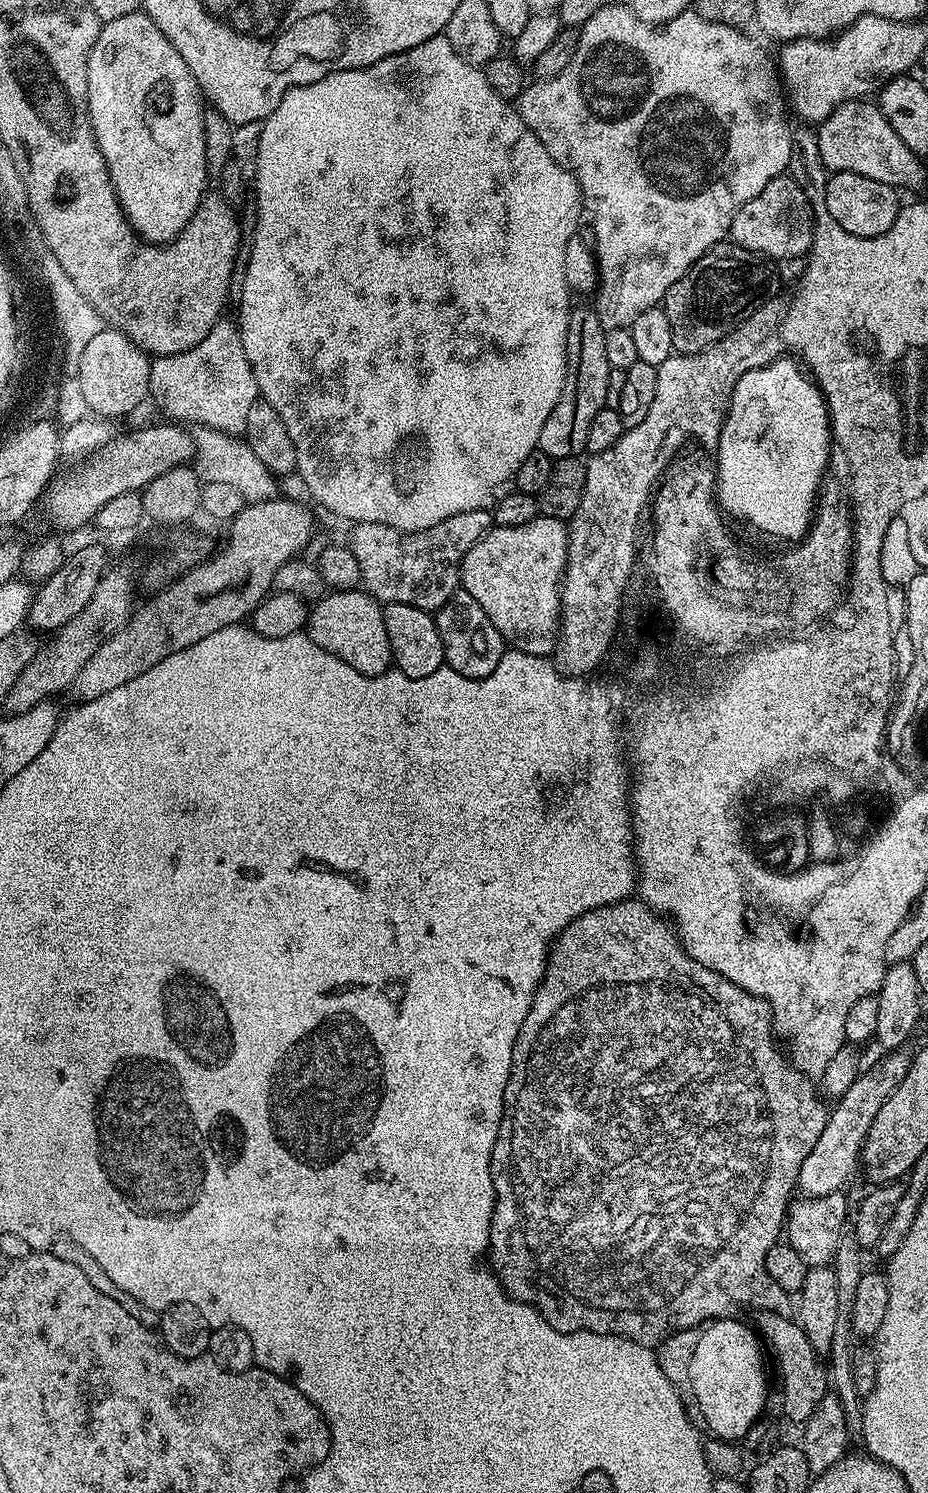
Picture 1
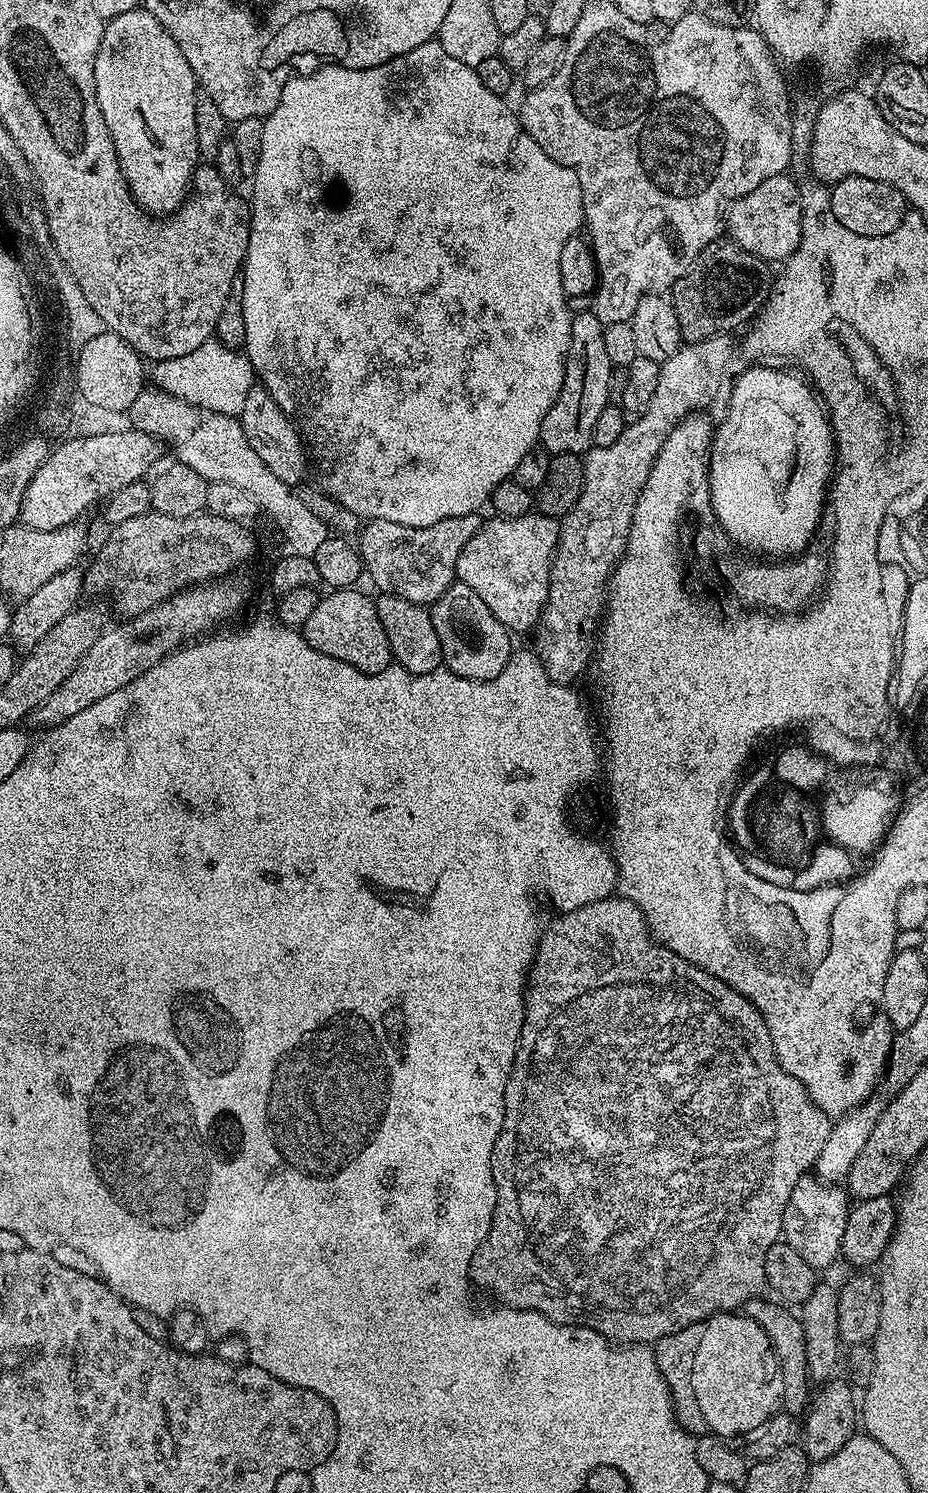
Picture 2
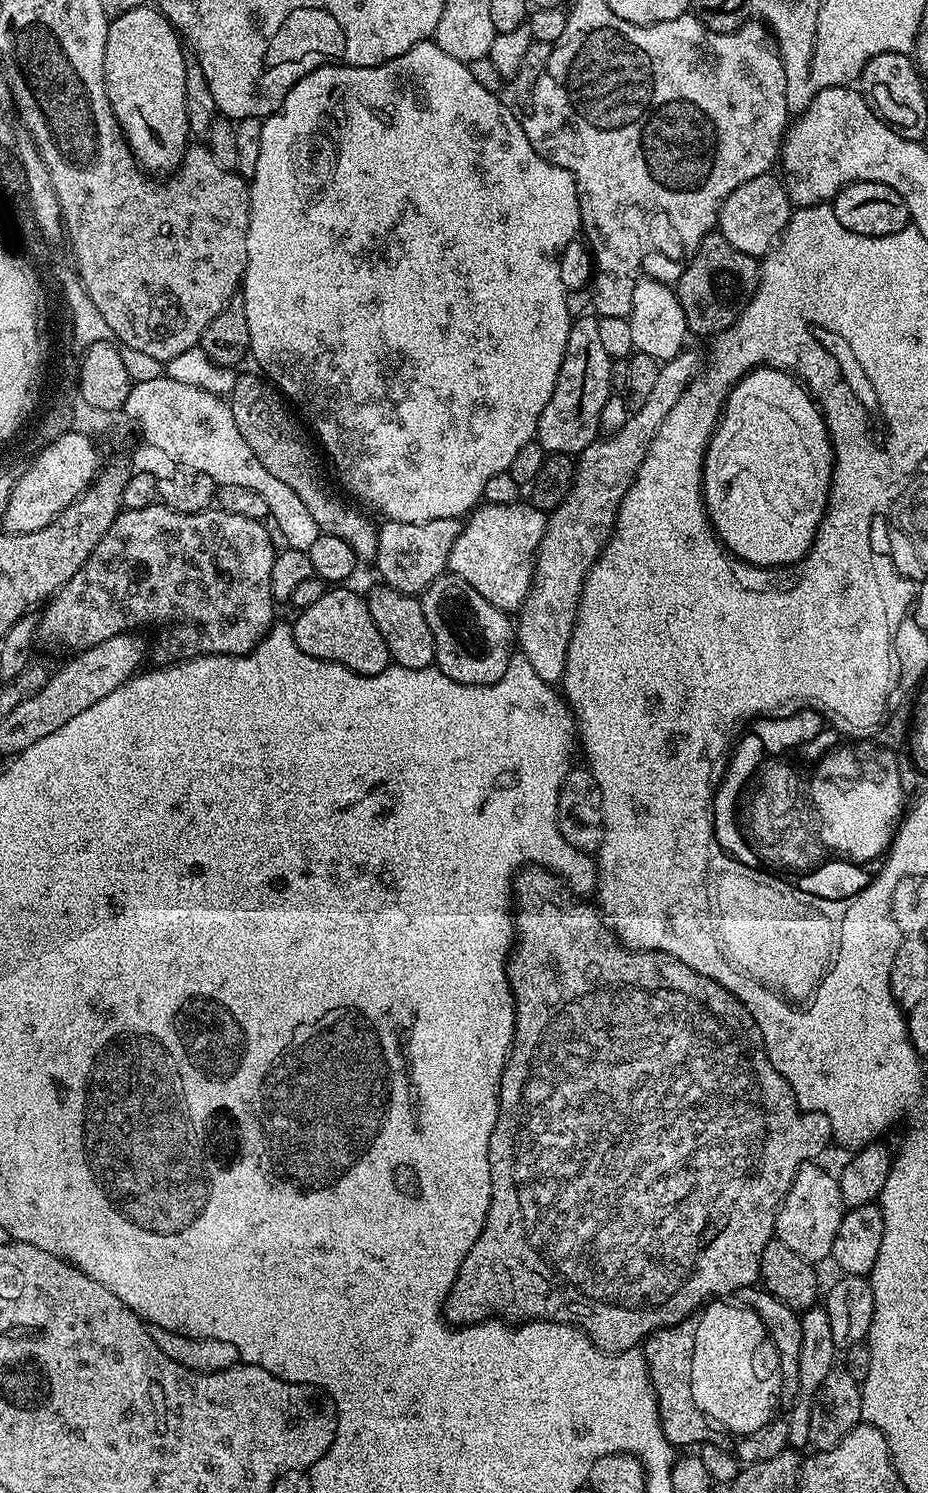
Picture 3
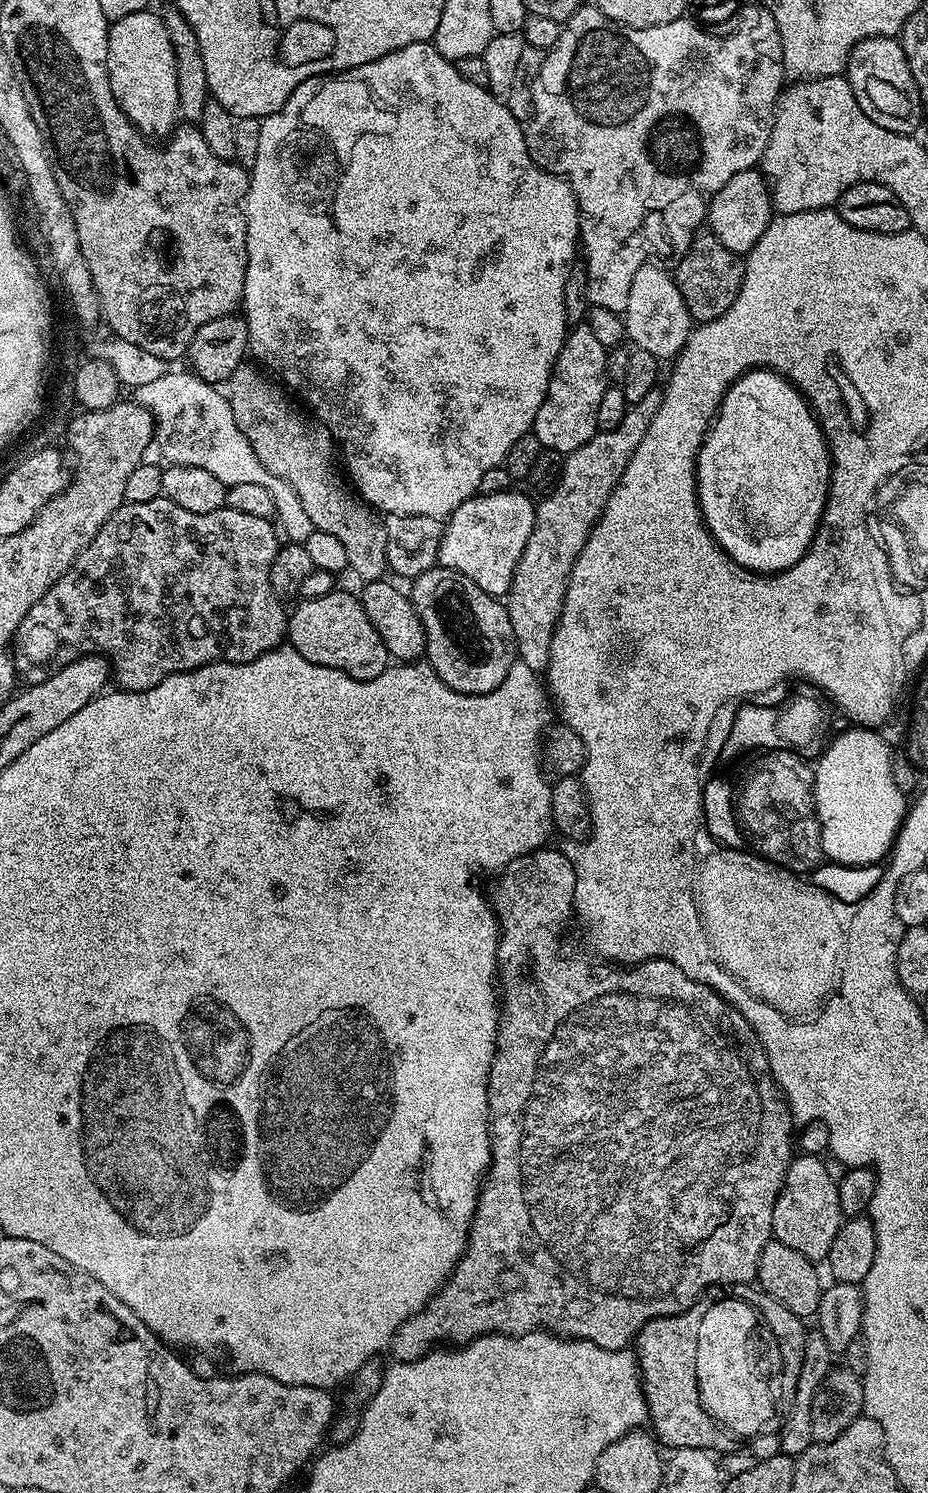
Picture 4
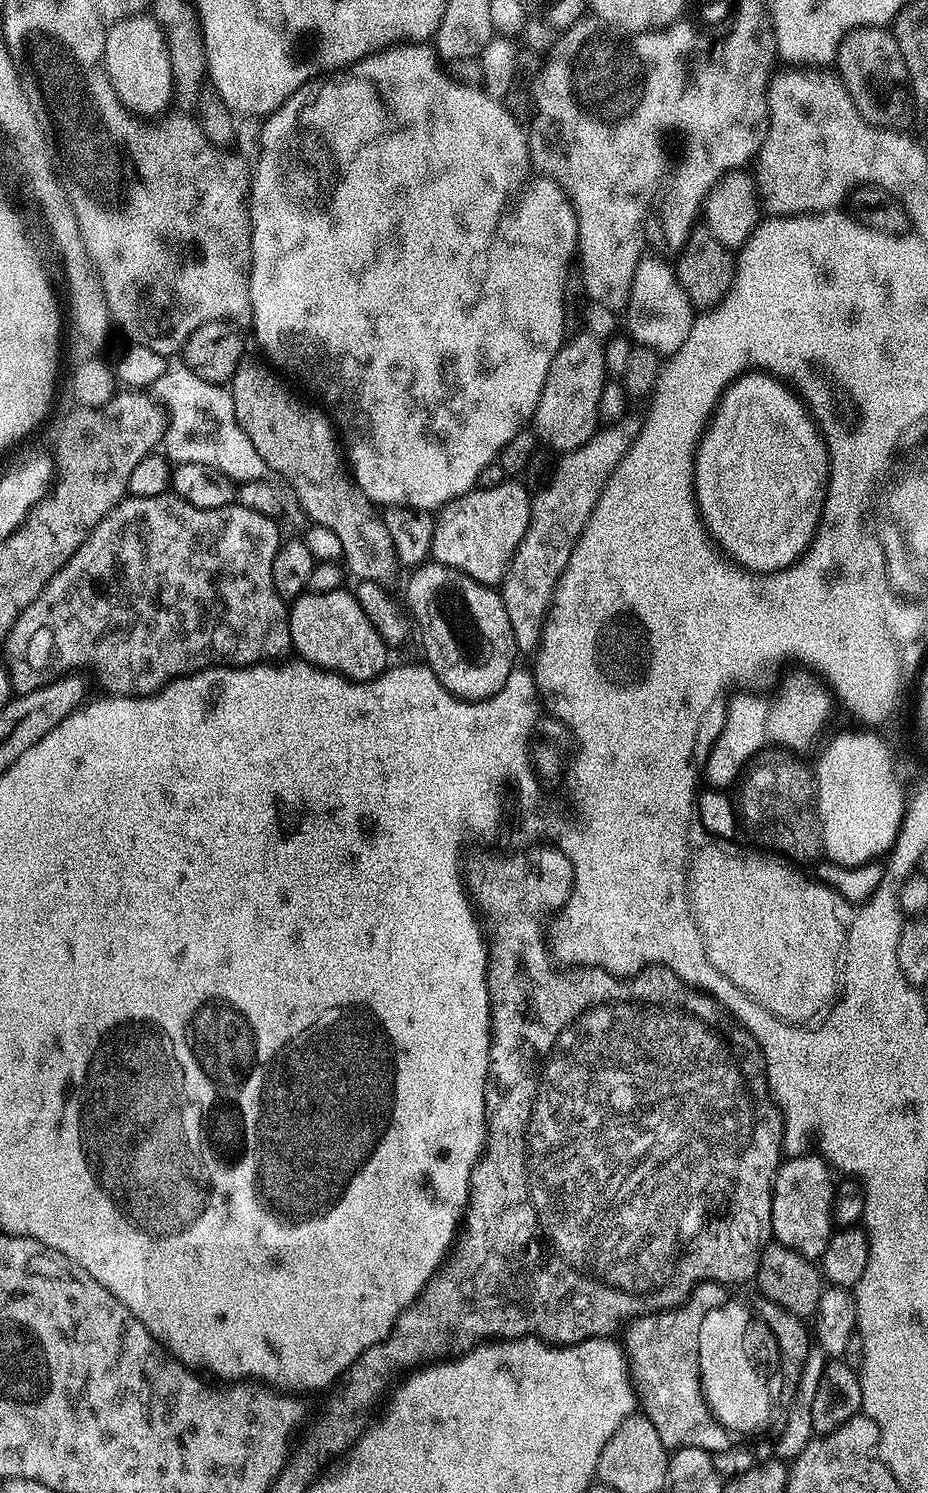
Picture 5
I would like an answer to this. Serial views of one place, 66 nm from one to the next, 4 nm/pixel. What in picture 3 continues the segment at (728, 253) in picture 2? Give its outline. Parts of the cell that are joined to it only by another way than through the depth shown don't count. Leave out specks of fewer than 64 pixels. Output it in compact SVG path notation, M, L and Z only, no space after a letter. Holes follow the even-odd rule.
M710 234L691 253L692 261L683 265L680 279L675 281L676 297L678 302L682 302L682 310L686 314L689 333L695 336L715 337L717 332L724 332L740 316L740 311L752 301L752 296L760 286L762 279L762 268L757 257L750 254L742 254L726 238L719 234Z

